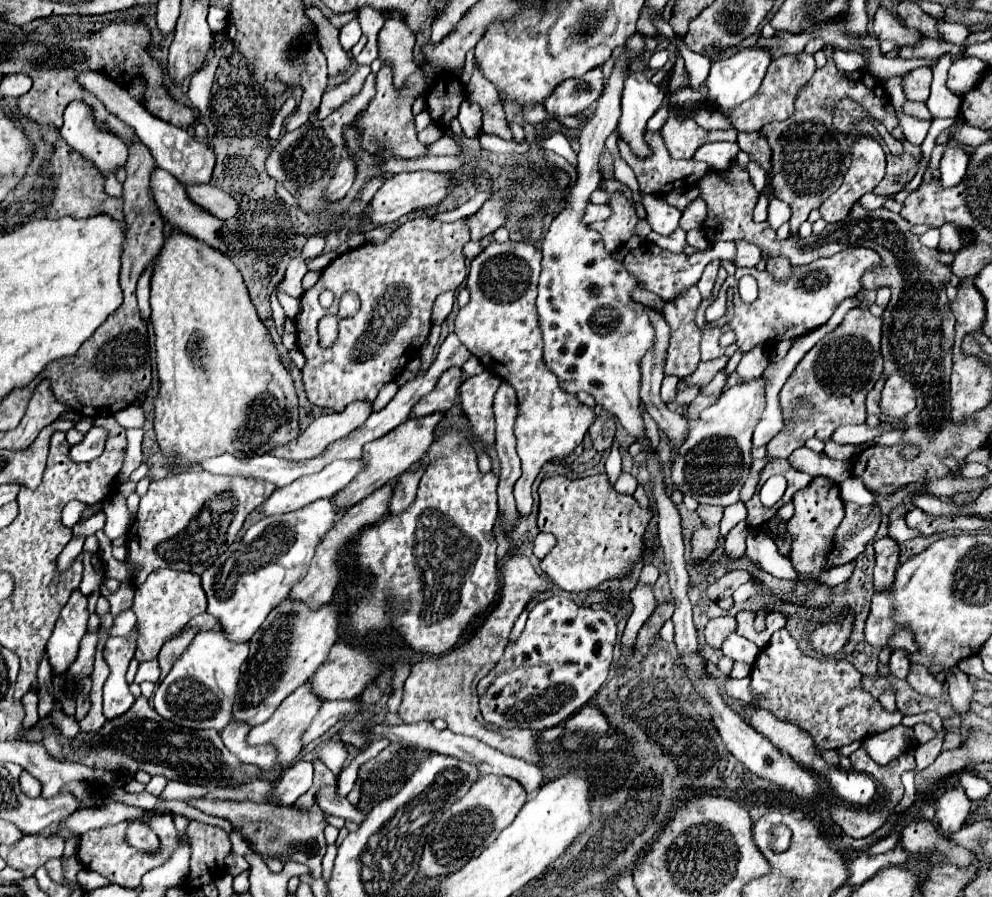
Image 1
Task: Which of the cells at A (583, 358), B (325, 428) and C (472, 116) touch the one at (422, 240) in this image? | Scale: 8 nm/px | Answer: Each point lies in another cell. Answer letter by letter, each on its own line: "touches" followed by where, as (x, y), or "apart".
A: apart
B: touches (351, 403)
C: apart

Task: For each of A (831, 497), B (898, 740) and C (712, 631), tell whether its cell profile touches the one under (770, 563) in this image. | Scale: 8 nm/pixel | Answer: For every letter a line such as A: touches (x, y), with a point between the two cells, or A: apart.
A: touches (794, 566)
B: apart
C: apart

